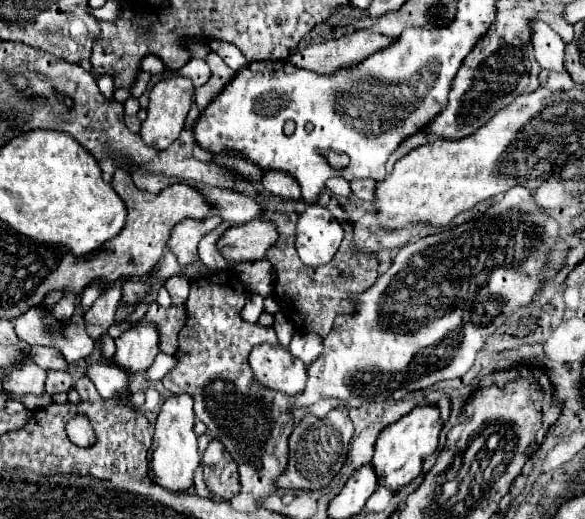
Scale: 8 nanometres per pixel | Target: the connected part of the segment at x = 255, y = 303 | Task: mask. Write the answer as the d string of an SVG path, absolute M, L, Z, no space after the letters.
M251 295L251 297L247 299L243 311L241 311L241 317L243 317L245 321L257 321L259 315L261 315L261 311L263 311L263 301L259 301L259 297Z

